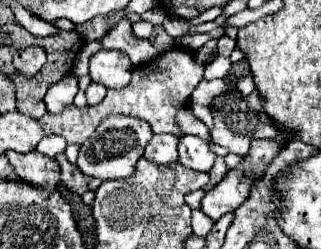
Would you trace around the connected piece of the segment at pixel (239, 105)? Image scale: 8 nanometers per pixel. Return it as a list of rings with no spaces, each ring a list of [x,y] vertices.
[[[238,91],[224,93],[216,97],[212,107],[214,117],[214,129],[212,129],[212,141],[220,147],[226,147],[230,153],[244,155],[248,151],[248,145],[252,139],[266,139],[266,137],[282,137],[284,141],[292,141],[294,137],[284,131],[276,131],[276,125],[272,125],[270,117],[266,117],[262,109],[262,101],[258,99],[258,93],[250,93],[248,97],[242,97]]]

